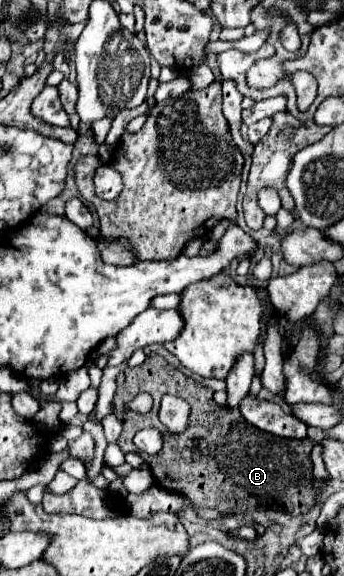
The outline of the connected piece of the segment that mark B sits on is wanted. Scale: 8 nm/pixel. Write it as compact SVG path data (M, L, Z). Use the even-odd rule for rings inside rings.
M150 353L140 367L124 369L126 381L116 391L114 411L120 415L124 431L118 439L118 445L128 453L128 439L144 427L156 427L164 433L164 447L154 457L142 457L166 491L178 491L186 495L196 509L216 509L220 513L232 509L246 513L250 509L274 509L288 515L308 513L320 491L326 487L326 481L316 481L312 473L310 451L314 443L306 439L282 439L270 433L264 433L244 421L238 409L220 407L212 399L212 389L196 383L192 377L186 377L180 369L174 369L158 353ZM138 393L150 393L154 403L148 413L128 411L122 413L124 401L132 401ZM164 395L182 397L190 405L188 429L182 433L170 433L158 419L158 403Z

